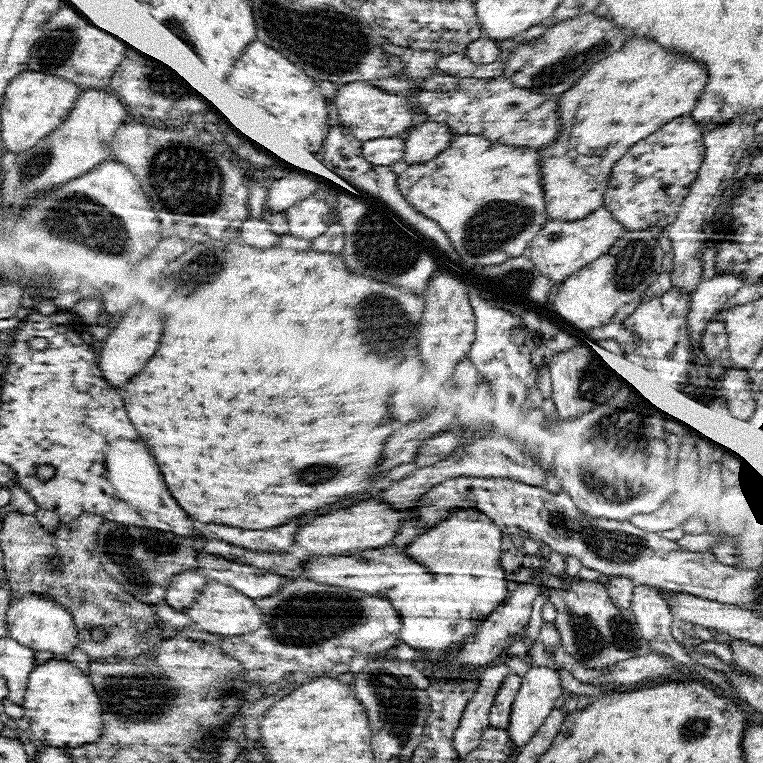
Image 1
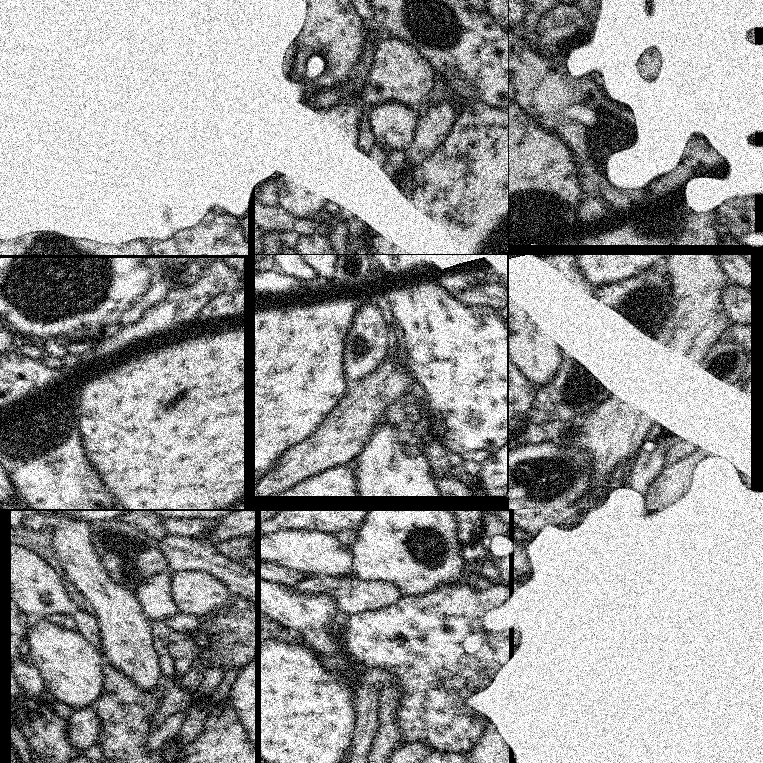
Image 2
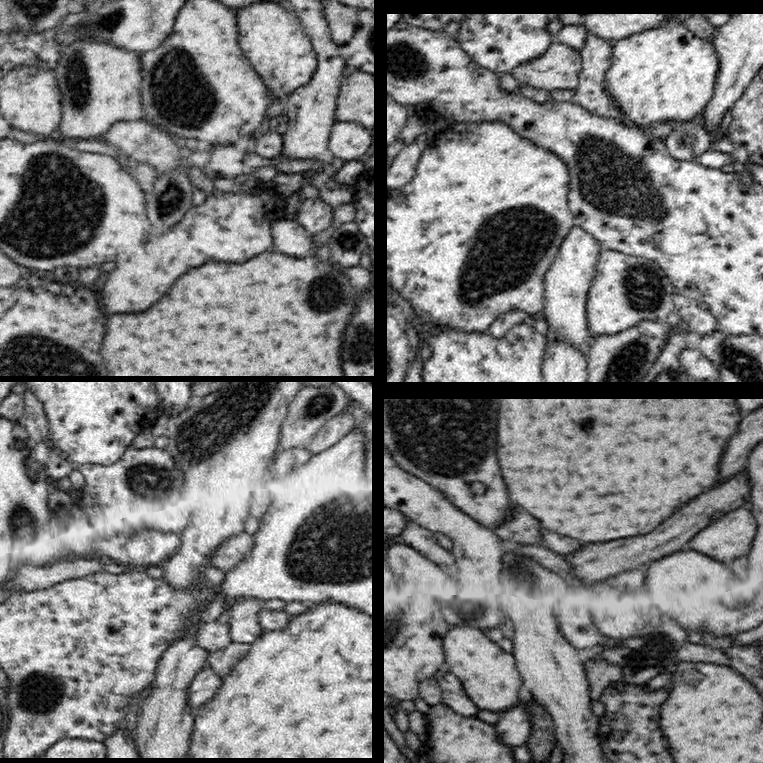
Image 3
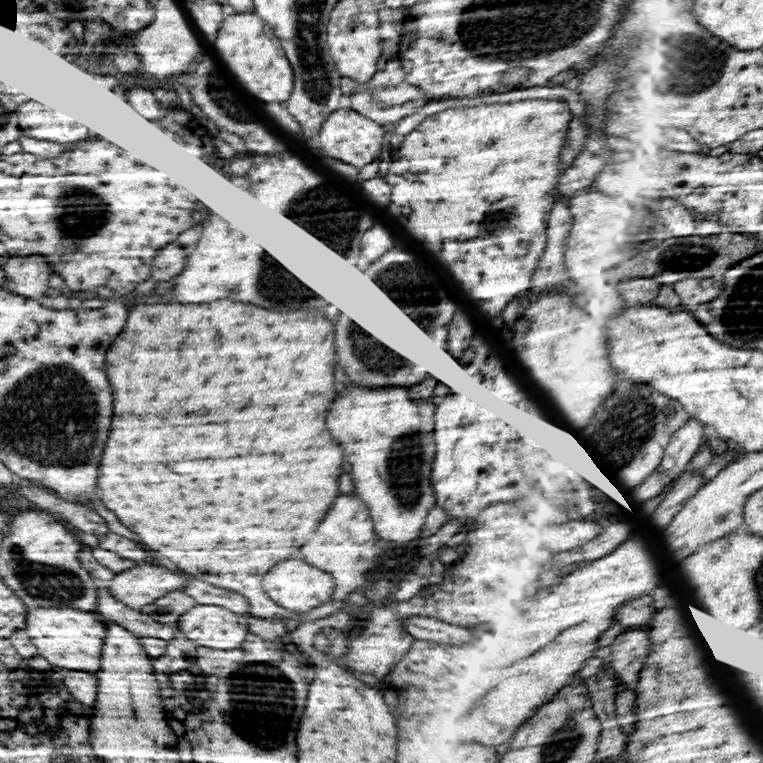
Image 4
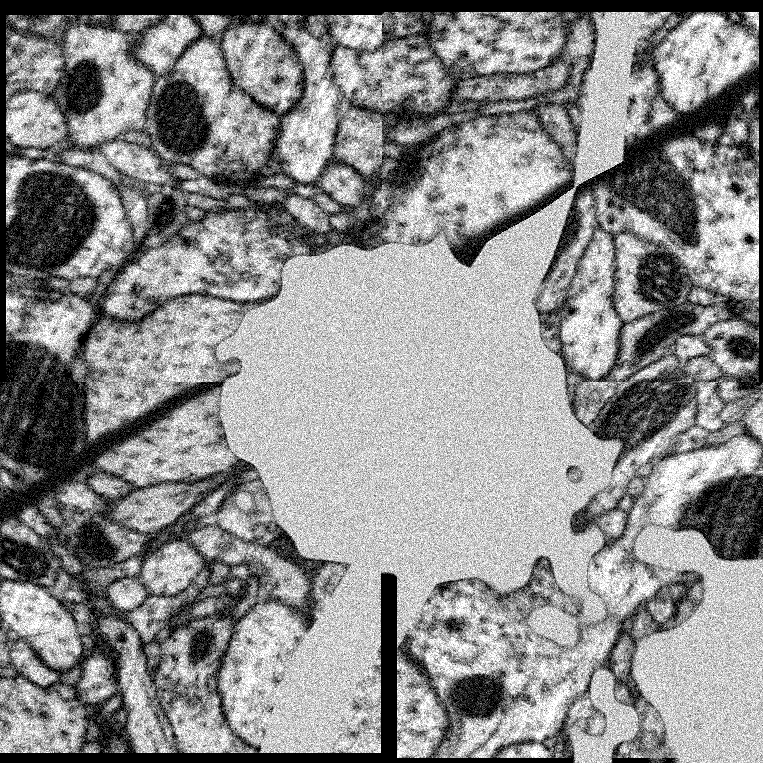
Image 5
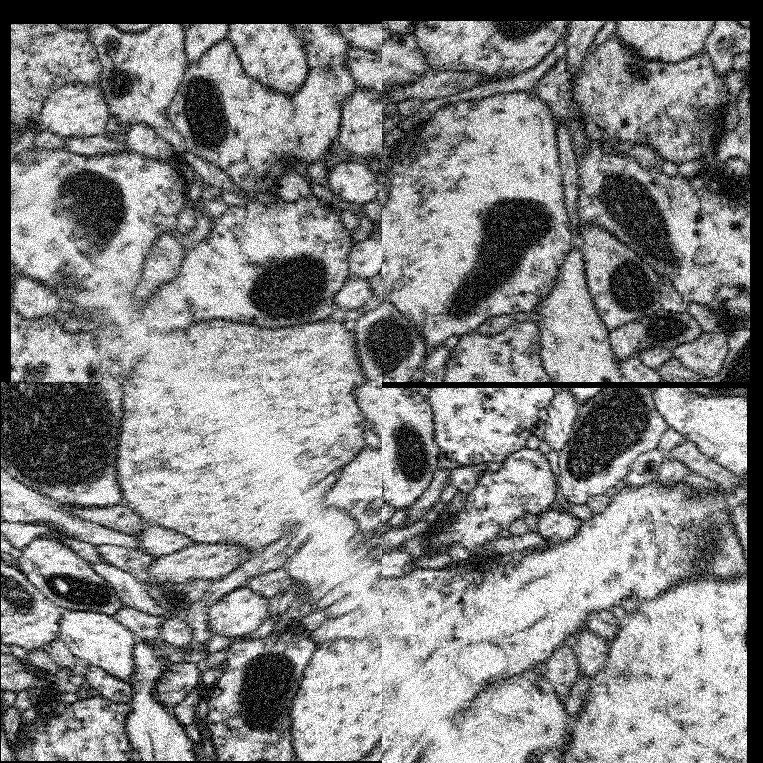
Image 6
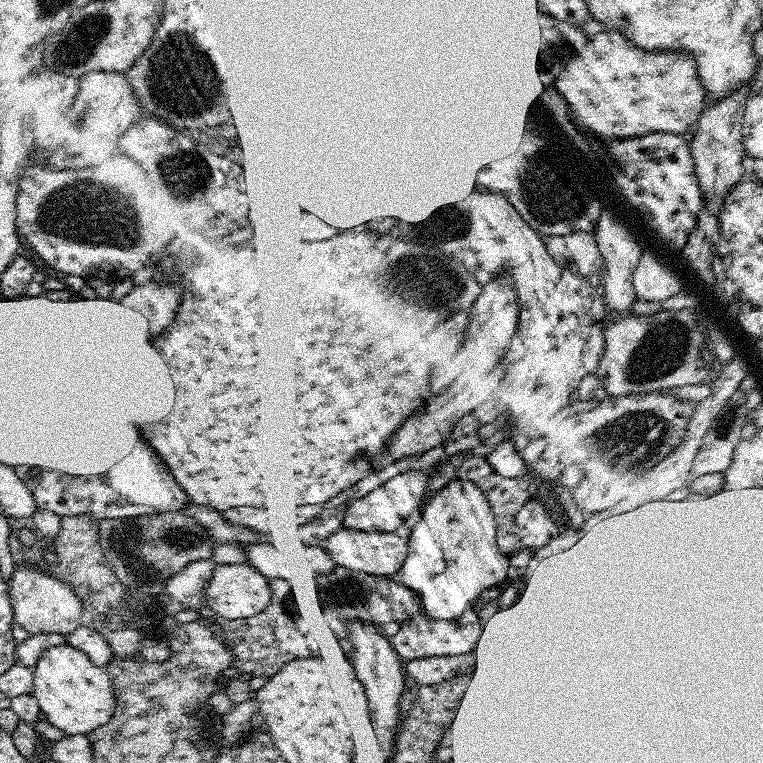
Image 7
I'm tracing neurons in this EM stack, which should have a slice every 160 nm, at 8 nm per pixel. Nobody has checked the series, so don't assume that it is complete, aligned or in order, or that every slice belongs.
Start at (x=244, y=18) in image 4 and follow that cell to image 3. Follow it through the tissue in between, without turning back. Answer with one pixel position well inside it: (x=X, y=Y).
(x=273, y=39)

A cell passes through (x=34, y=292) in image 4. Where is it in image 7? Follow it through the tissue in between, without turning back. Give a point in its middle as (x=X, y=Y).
(x=18, y=276)

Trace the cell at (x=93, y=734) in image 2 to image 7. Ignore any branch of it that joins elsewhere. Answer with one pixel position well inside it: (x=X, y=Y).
(x=72, y=755)

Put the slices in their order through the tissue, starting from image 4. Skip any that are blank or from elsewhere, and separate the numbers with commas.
4, 6, 5, 3, 2, 7, 1

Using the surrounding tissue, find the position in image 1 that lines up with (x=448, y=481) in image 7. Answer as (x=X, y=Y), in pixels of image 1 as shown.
(x=443, y=487)

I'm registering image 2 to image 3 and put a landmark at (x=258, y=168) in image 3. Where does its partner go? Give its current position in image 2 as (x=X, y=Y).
(x=271, y=206)

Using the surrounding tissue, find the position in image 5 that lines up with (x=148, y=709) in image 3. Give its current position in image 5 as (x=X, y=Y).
(x=577, y=713)

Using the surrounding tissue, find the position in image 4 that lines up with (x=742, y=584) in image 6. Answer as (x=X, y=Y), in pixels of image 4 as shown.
(x=754, y=576)

